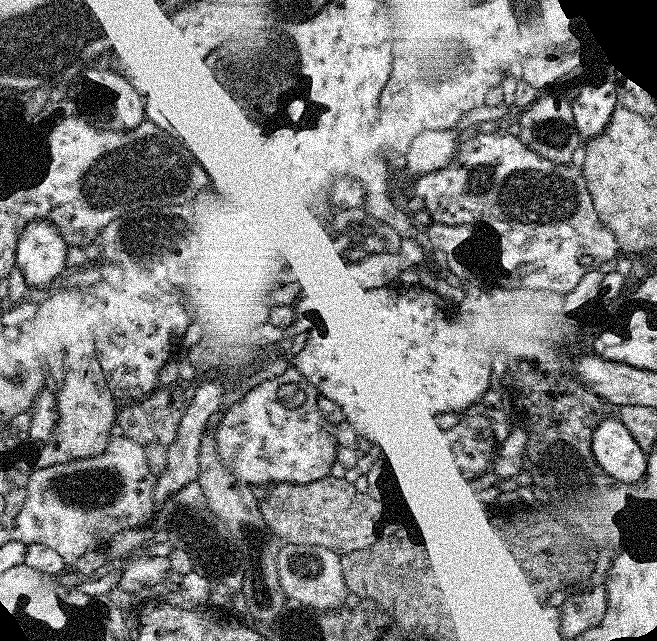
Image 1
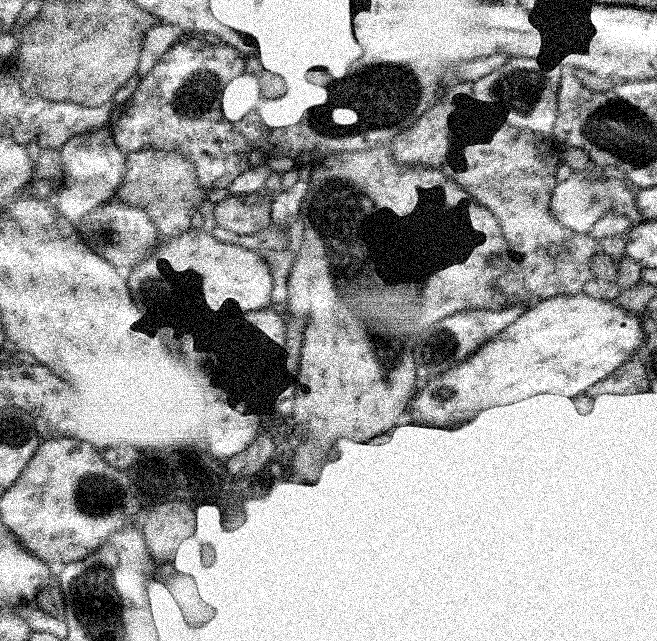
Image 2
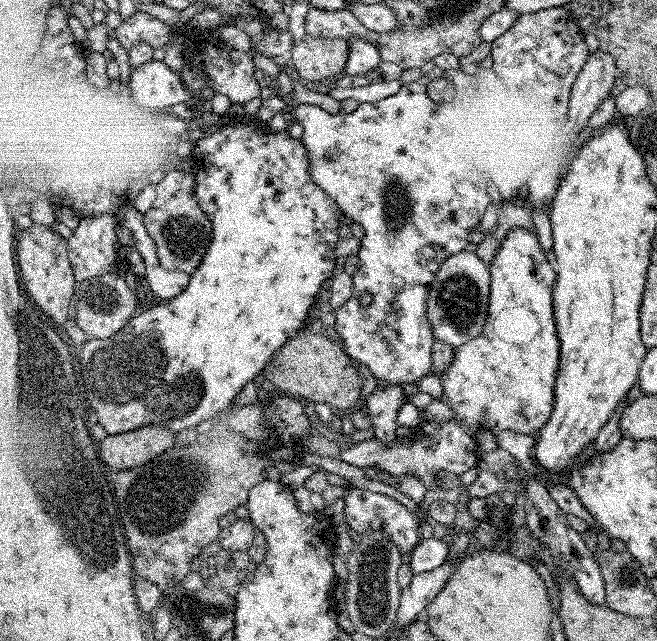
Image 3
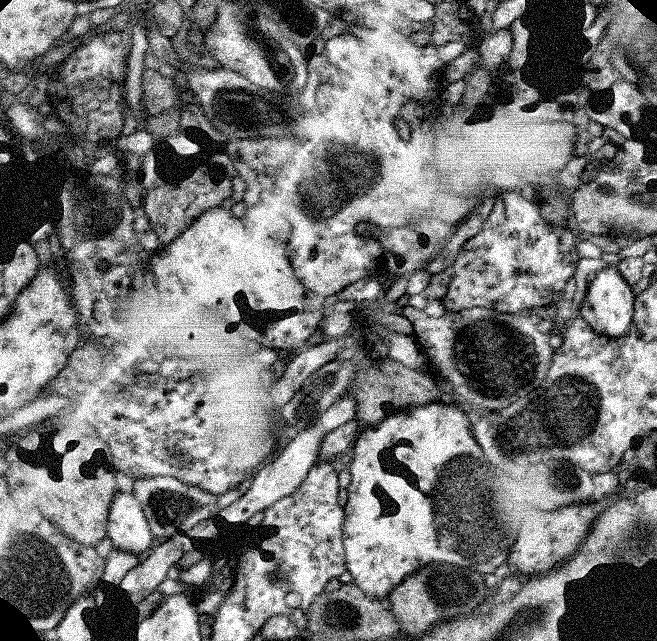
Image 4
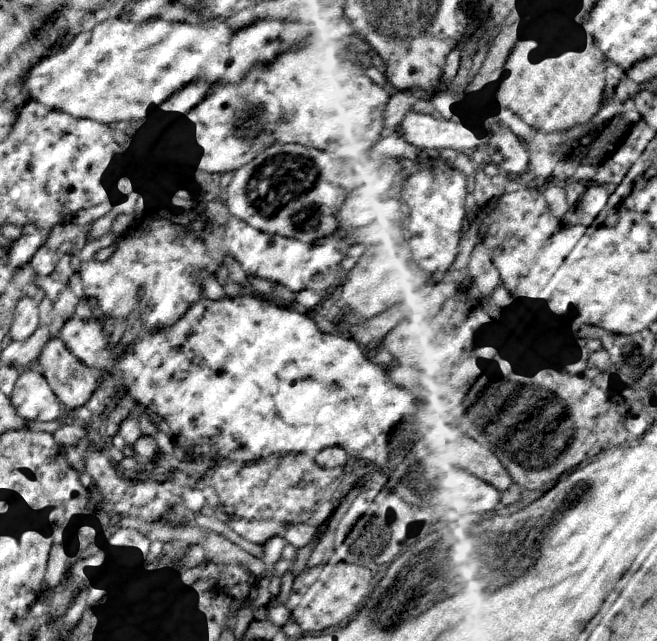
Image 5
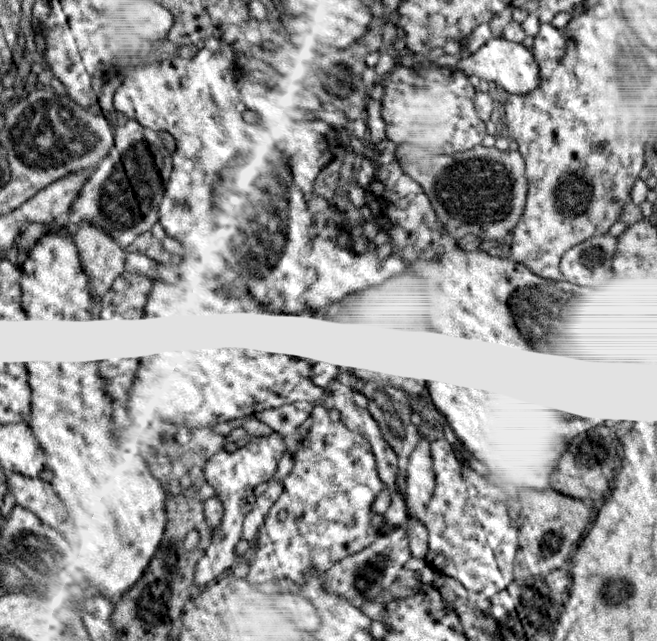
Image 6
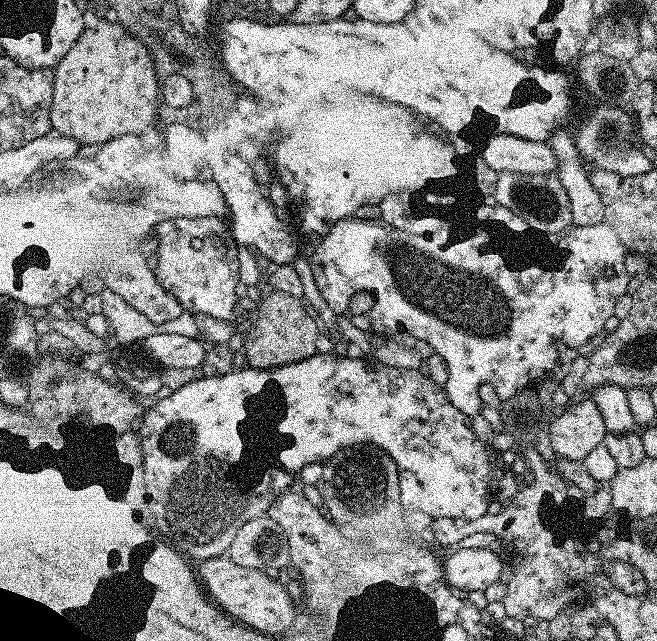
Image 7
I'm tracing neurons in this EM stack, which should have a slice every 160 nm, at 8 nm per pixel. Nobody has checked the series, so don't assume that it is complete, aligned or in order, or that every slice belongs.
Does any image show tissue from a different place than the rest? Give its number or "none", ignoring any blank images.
2

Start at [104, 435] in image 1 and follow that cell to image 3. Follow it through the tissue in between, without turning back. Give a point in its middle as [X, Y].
[316, 59]

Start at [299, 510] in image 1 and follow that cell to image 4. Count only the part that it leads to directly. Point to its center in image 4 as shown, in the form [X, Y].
[265, 155]

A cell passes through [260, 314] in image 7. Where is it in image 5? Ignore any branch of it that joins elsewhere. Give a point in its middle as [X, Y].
[381, 279]

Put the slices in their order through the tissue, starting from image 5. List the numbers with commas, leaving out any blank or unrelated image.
5, 3, 7, 6, 4, 1

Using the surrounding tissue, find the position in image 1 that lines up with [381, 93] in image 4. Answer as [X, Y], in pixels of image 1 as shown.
[231, 530]

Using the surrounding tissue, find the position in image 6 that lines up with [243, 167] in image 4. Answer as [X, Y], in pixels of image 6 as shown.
[154, 247]

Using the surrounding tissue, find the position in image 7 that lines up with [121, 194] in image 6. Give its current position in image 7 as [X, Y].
[524, 181]

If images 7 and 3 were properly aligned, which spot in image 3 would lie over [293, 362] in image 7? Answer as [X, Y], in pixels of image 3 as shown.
[270, 344]

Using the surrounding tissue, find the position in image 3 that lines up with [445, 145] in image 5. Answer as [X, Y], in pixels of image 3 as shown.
[474, 481]

